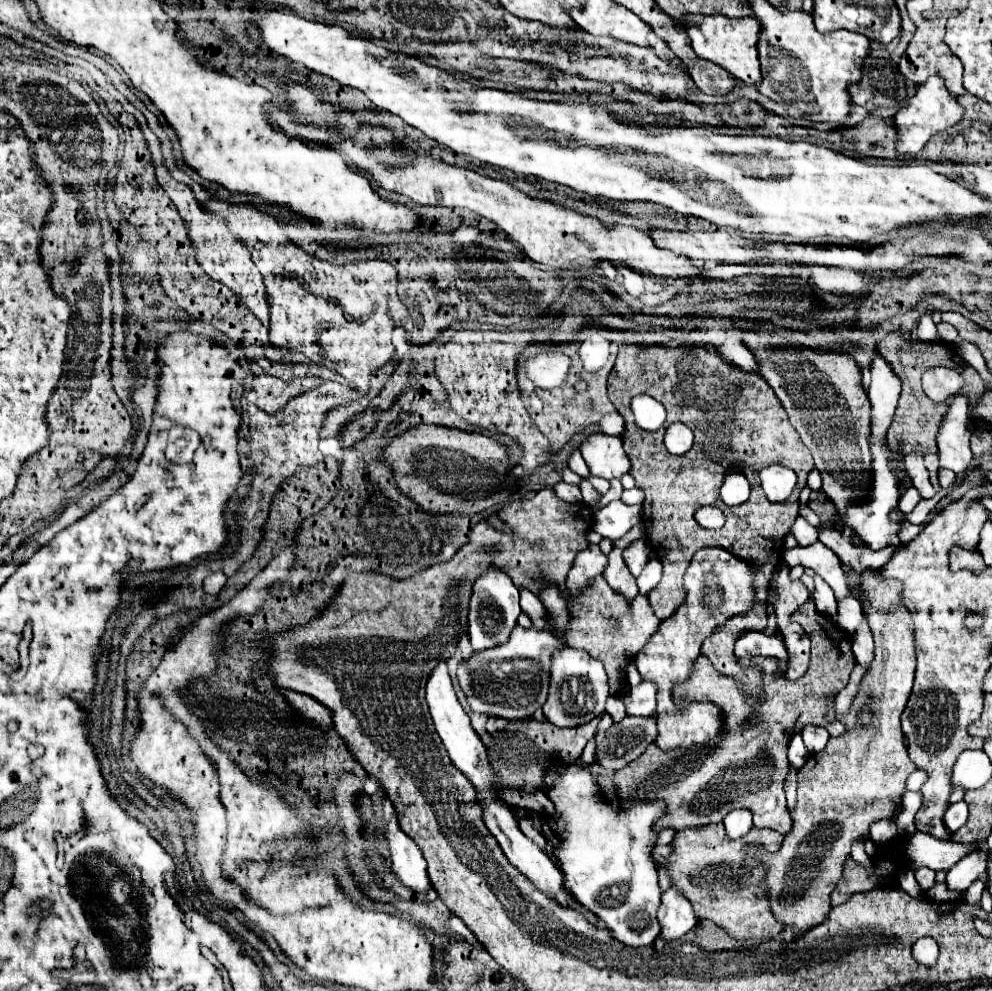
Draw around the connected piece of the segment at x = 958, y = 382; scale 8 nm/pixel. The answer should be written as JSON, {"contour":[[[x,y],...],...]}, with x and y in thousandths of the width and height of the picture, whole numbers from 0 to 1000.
{"contour":[[[942,370],[929,378],[931,397],[942,405],[952,405],[952,401],[966,399],[970,388],[970,378],[964,378],[964,374],[958,374],[956,370]]]}

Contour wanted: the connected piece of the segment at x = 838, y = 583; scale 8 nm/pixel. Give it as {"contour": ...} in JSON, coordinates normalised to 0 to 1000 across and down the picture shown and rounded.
{"contour":[[[823,546],[821,550],[815,550],[815,552],[790,554],[788,564],[796,572],[808,570],[810,574],[819,574],[823,580],[827,580],[839,592],[843,602],[855,600],[853,578],[847,570],[847,564],[843,560],[839,560],[839,556],[835,556],[835,552],[831,552],[831,548]]]}

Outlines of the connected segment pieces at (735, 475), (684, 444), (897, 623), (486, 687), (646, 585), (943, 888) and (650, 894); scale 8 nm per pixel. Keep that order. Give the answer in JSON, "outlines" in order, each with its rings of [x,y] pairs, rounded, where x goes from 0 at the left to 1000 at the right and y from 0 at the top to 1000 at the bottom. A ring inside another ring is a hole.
{"outlines":[[[[746,467],[736,469],[736,475],[726,491],[726,502],[732,510],[748,510],[756,502],[756,489],[748,477]]],[[[681,427],[681,429],[675,429],[671,433],[671,439],[669,439],[669,447],[671,447],[671,453],[679,459],[690,459],[698,453],[698,435],[696,431],[688,429],[688,427]]],[[[879,576],[879,580],[871,580],[871,594],[875,600],[873,619],[875,619],[875,627],[877,627],[881,649],[883,649],[881,667],[877,671],[877,677],[871,681],[855,719],[845,721],[841,717],[841,701],[835,705],[835,713],[833,713],[835,715],[833,726],[853,730],[855,738],[849,744],[837,746],[833,756],[815,764],[813,772],[804,778],[804,806],[802,806],[802,814],[798,816],[798,839],[792,843],[788,851],[788,859],[774,863],[774,859],[766,859],[758,855],[758,859],[768,867],[772,875],[772,883],[774,883],[772,893],[776,901],[778,921],[782,923],[782,927],[786,927],[792,933],[802,935],[804,939],[813,939],[819,933],[823,935],[835,925],[837,901],[849,885],[851,869],[857,863],[859,849],[865,847],[867,843],[873,843],[881,828],[899,824],[901,806],[909,804],[909,800],[913,798],[913,786],[921,778],[921,770],[915,766],[913,748],[911,748],[911,740],[907,734],[907,721],[919,697],[921,673],[923,673],[919,635],[917,635],[919,621],[915,621],[915,617],[911,617],[911,613],[905,610],[907,608],[907,588],[889,586],[885,576]],[[871,713],[879,717],[879,726],[875,734],[869,732],[865,726],[867,715]]],[[[518,633],[516,645],[510,651],[478,659],[462,673],[462,689],[472,703],[476,717],[492,719],[508,726],[536,724],[550,709],[554,689],[554,665],[567,649],[552,635]]],[[[655,564],[649,572],[649,576],[645,578],[645,582],[641,584],[645,600],[653,600],[663,590],[665,582],[667,582],[667,568],[663,564]]],[[[944,891],[935,901],[933,901],[935,907],[940,909],[946,909],[946,911],[956,911],[956,909],[964,909],[970,905],[970,899],[962,899],[958,897],[954,891]]],[[[558,764],[548,782],[550,804],[558,812],[558,820],[548,820],[552,835],[567,845],[565,851],[558,855],[558,863],[563,867],[563,875],[569,883],[569,897],[577,901],[577,905],[597,919],[603,927],[611,931],[611,935],[619,941],[623,950],[637,956],[657,954],[665,941],[665,931],[661,927],[661,917],[665,913],[665,893],[663,893],[663,871],[657,865],[657,857],[661,853],[663,841],[659,832],[663,826],[671,822],[671,810],[667,806],[615,806],[609,802],[607,792],[603,790],[601,782],[595,778],[593,772],[583,768],[569,770],[565,764]]]]}

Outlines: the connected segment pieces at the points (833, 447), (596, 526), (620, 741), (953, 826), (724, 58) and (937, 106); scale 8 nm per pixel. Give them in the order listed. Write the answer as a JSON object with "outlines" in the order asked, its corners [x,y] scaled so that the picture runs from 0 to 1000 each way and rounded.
{"outlines":[[[[754,348],[764,360],[770,382],[790,409],[796,427],[821,457],[829,477],[829,495],[843,510],[861,508],[877,481],[877,407],[869,393],[867,374],[853,356],[819,352],[766,352]]],[[[617,506],[615,510],[611,510],[609,514],[605,514],[599,520],[597,534],[613,544],[623,544],[629,538],[633,538],[635,532],[639,532],[647,524],[645,516],[647,516],[645,510],[633,512],[627,506]]],[[[661,719],[653,724],[629,724],[613,738],[601,740],[601,768],[613,778],[623,778],[641,766],[663,742]]],[[[966,808],[966,810],[958,812],[958,814],[952,818],[950,830],[954,832],[954,837],[956,837],[958,841],[962,841],[962,839],[966,839],[966,837],[974,830],[974,824],[976,824],[976,814],[974,814],[972,808]]],[[[728,15],[702,19],[698,27],[690,27],[694,37],[698,39],[698,47],[706,60],[714,60],[728,70],[732,70],[740,80],[762,86],[766,84],[766,62],[764,62],[764,35],[766,35],[766,23],[760,17],[754,19],[730,19]]],[[[946,76],[938,78],[931,86],[923,90],[923,96],[917,100],[915,108],[909,108],[901,118],[901,128],[905,132],[905,142],[903,142],[905,158],[923,156],[944,134],[962,128],[968,120],[970,120],[970,108],[966,100],[960,100],[960,96],[956,96],[956,90],[952,88],[952,82]]]]}

